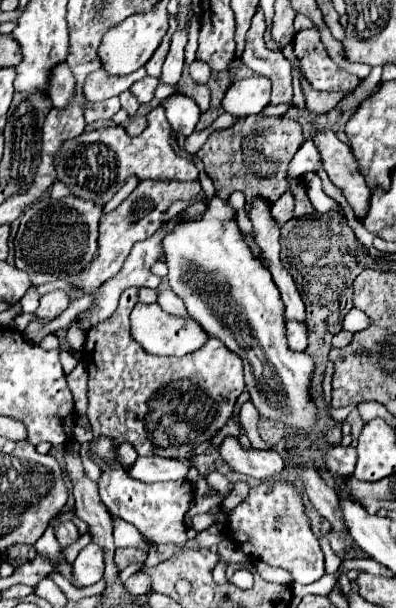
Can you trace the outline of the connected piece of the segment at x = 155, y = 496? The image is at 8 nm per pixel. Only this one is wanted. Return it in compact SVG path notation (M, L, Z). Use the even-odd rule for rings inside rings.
M94 459L102 469L102 479L98 483L100 499L110 509L110 515L120 517L132 523L144 537L152 539L154 543L176 543L182 545L186 541L186 527L184 515L188 513L194 501L194 483L188 479L157 483L142 483L132 479L122 467L108 467Z

